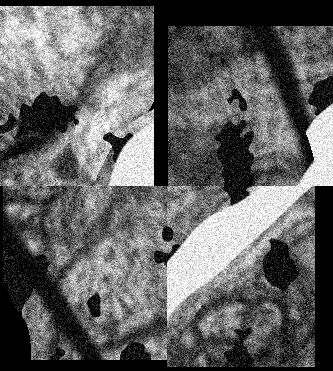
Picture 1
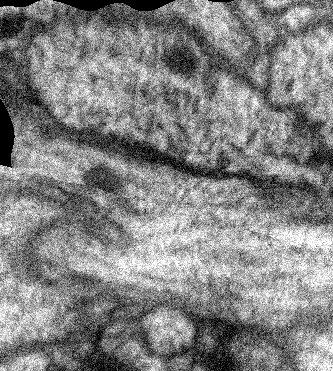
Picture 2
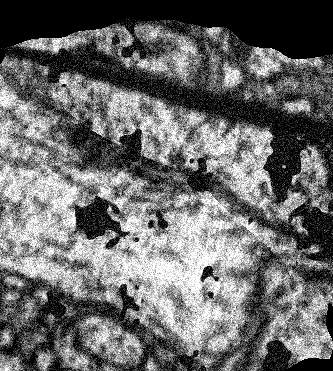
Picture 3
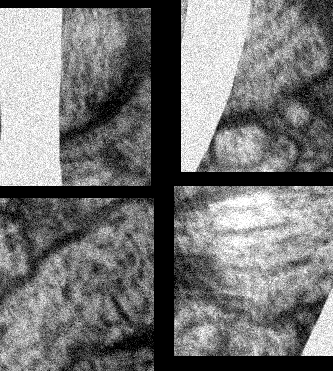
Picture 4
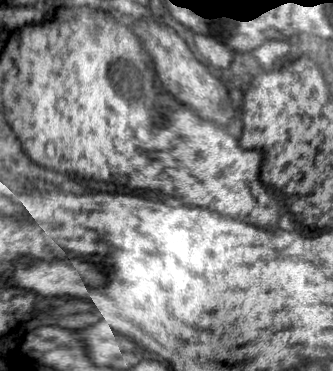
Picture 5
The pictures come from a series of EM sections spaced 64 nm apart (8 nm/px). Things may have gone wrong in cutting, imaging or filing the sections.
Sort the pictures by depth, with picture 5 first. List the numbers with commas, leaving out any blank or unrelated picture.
5, 2, 1, 4, 3

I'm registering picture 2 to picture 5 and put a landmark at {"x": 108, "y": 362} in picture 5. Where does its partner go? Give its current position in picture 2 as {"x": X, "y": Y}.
{"x": 162, "y": 347}

